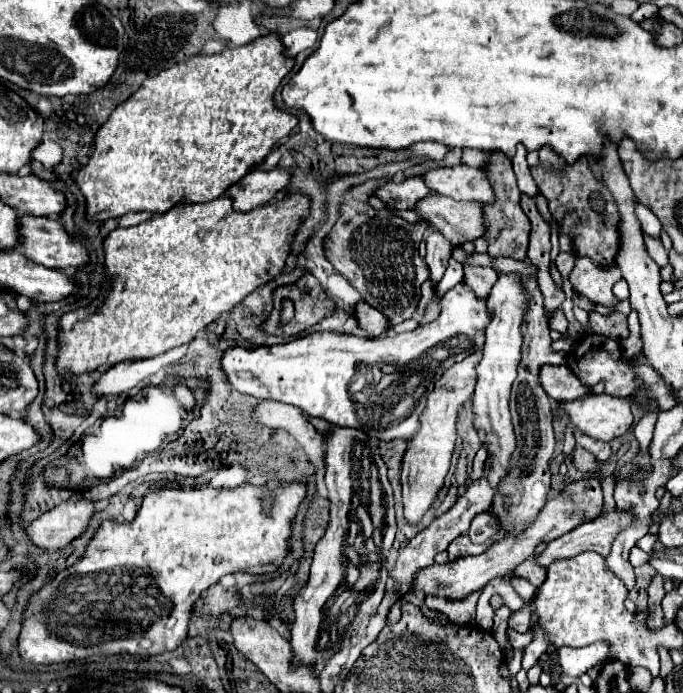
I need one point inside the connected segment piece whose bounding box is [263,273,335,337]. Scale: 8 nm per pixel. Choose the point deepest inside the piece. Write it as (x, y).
(312, 302)

